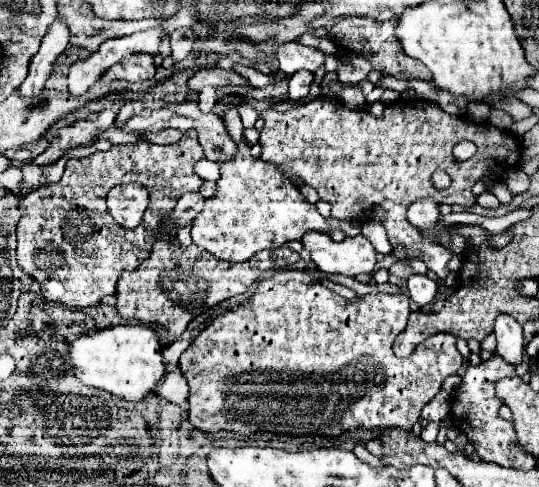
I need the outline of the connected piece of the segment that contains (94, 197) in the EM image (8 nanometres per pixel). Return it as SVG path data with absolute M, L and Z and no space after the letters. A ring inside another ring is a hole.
M187 130L183 134L183 138L177 142L177 144L169 144L169 146L157 146L157 144L147 144L147 142L139 142L139 144L129 144L129 146L113 146L109 152L95 152L87 158L69 158L67 164L65 164L65 172L63 172L63 178L57 182L57 184L51 184L51 186L43 186L43 188L37 188L37 190L31 190L23 200L21 200L21 220L17 224L17 260L19 260L19 266L29 274L33 276L39 284L41 284L41 292L47 300L53 300L53 302L61 302L65 306L79 306L79 308L85 308L85 306L99 306L107 296L113 296L115 290L117 290L117 280L119 280L119 272L121 270L135 270L139 268L141 260L149 258L149 252L153 248L153 236L157 236L157 232L161 232L161 216L165 216L165 212L173 212L173 204L177 202L169 202L169 200L179 200L185 192L199 192L201 188L201 178L195 174L193 166L197 160L203 158L203 150L201 150L201 144L197 140L197 132L193 130ZM121 182L139 182L147 188L149 192L149 218L143 218L141 222L141 232L135 232L135 230L127 230L127 228L121 228L107 212L107 204L105 204L105 196L107 192L115 186L115 184L121 184Z

